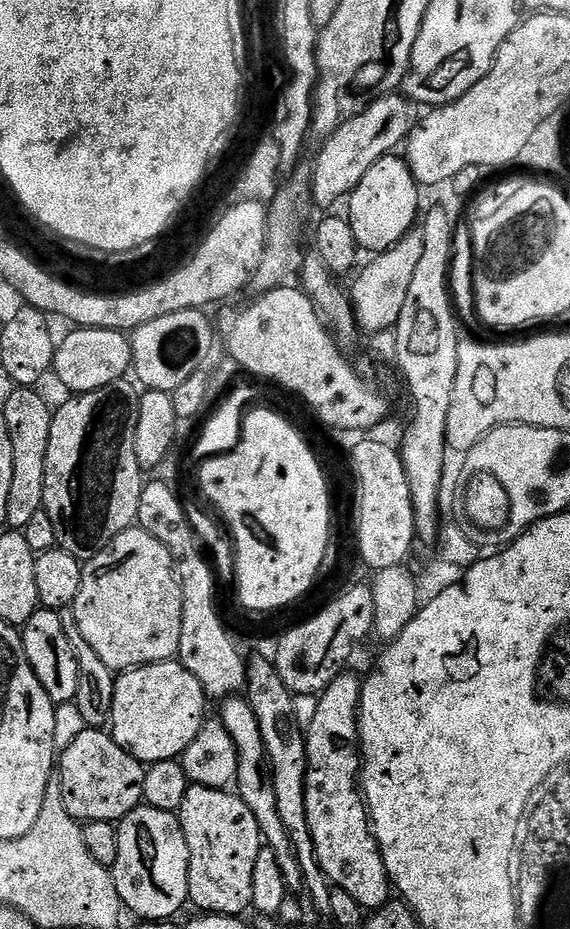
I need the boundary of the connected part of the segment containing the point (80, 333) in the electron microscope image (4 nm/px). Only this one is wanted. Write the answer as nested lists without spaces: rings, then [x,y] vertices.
[[[73,327],[72,333],[65,340],[61,339],[56,345],[56,357],[52,363],[54,376],[60,379],[64,388],[69,388],[69,393],[93,392],[102,390],[102,386],[110,386],[114,382],[125,379],[132,367],[132,342],[125,333],[114,330],[102,330],[101,328]]]

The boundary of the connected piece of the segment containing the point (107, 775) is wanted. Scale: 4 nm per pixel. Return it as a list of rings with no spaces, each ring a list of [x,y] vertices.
[[[85,727],[74,742],[63,745],[58,756],[58,779],[62,803],[81,822],[119,822],[141,807],[146,768],[107,731]]]

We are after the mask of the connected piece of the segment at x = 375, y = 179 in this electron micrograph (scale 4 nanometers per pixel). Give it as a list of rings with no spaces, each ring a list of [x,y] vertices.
[[[398,154],[383,156],[370,166],[362,181],[349,193],[346,219],[351,224],[355,242],[361,251],[379,254],[393,248],[401,238],[415,227],[420,216],[420,185],[409,169],[407,161]]]

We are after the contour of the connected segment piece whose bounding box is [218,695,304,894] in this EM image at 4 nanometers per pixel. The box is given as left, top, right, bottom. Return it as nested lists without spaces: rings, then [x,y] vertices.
[[[239,695],[229,696],[219,705],[218,719],[220,724],[230,734],[238,754],[238,770],[234,781],[234,791],[237,796],[250,806],[254,818],[260,827],[263,843],[270,850],[274,850],[274,858],[278,858],[278,870],[282,870],[282,878],[286,882],[289,893],[296,894],[304,887],[302,867],[295,856],[294,846],[290,837],[282,826],[281,815],[278,814],[277,795],[274,794],[274,778],[272,777],[271,762],[268,761],[266,746],[263,744],[262,732],[255,718],[254,710],[247,699]]]

